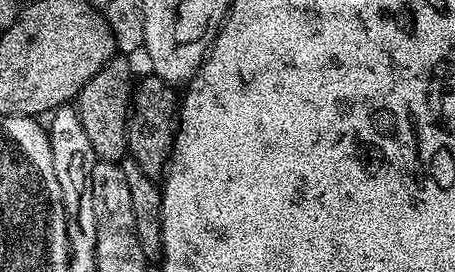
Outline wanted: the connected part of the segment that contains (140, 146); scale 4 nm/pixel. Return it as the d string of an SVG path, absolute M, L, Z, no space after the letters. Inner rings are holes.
M146 73L142 80L132 87L130 117L126 120L126 146L129 158L136 161L138 168L148 178L157 180L163 174L174 150L176 134L176 95L175 88L153 73Z

